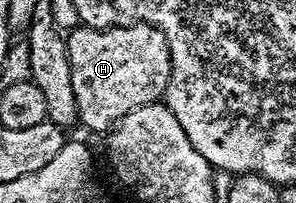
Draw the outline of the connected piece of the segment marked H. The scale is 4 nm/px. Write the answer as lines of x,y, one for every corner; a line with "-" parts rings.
138,22
132,26
114,26
98,30
92,26
76,25
76,30
66,35
69,71
72,76
73,94
76,97
78,121
91,130
106,132
121,116
142,106
160,101
171,83
171,53
165,36
155,26

